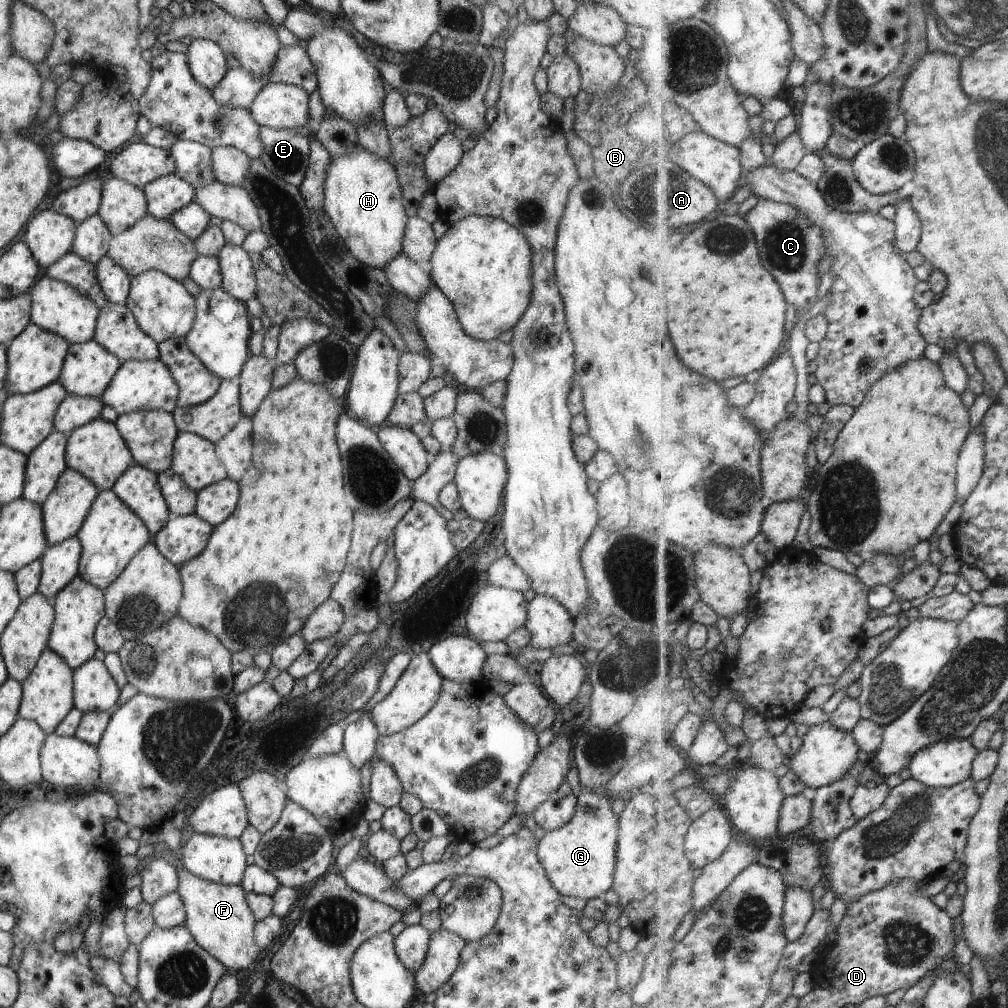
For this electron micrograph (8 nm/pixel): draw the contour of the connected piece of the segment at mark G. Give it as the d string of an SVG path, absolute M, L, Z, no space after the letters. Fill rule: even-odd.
M586 790L576 800L573 817L560 828L545 832L538 841L536 856L559 895L588 901L612 886L618 816L611 811L607 796L597 796L592 790Z

